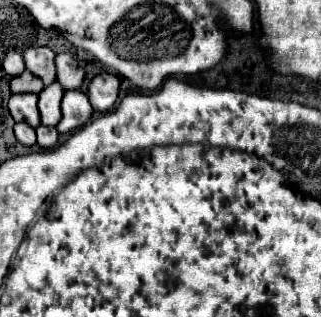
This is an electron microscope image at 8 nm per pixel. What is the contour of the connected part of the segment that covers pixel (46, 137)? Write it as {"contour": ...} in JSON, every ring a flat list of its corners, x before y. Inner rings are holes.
{"contour":[[47,125,37,127,37,143,43,149,57,147,57,143,59,143,59,131,55,127,47,127]]}

